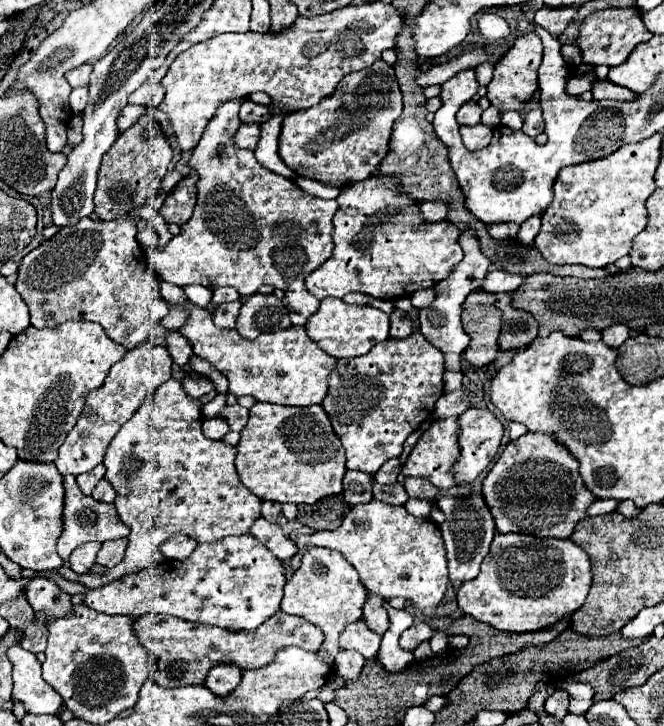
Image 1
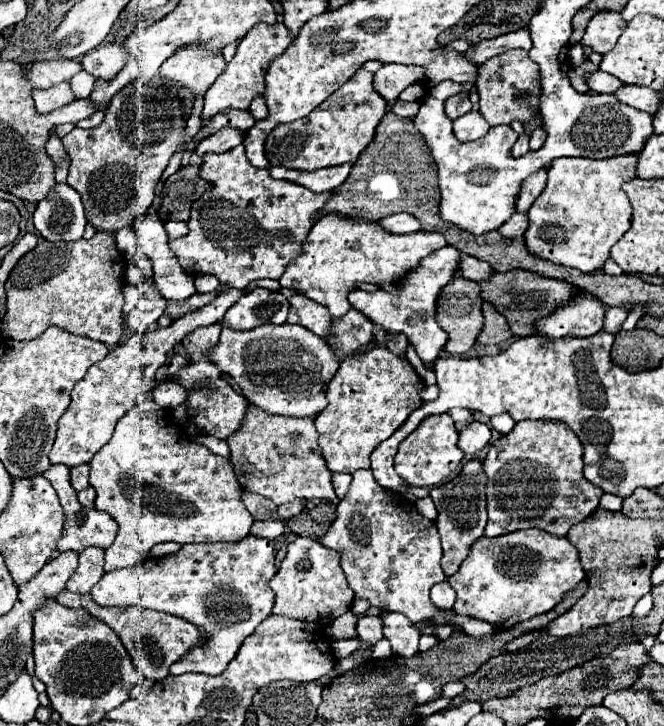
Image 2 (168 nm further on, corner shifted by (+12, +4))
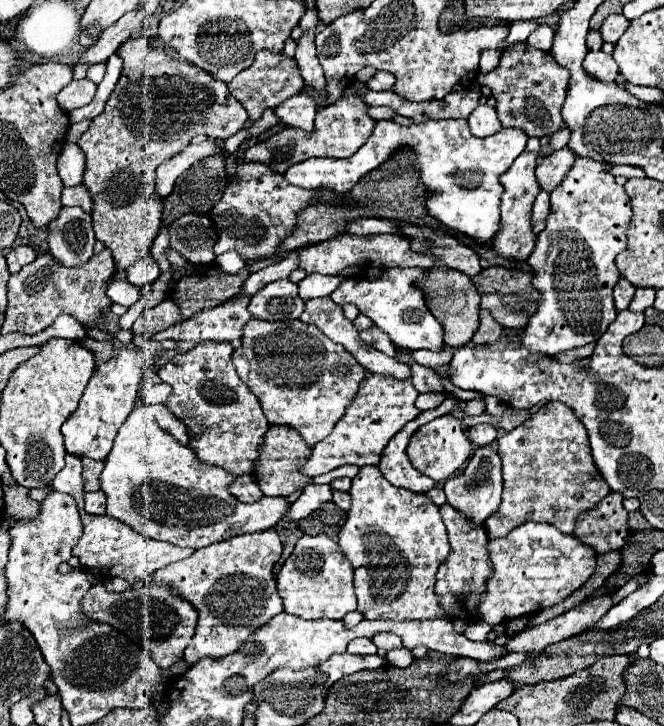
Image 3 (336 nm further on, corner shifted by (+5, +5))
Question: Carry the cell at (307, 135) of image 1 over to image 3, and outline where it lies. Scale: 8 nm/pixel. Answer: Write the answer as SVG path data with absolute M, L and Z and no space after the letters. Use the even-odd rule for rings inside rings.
M363 93L345 95L339 101L335 101L329 107L317 109L315 117L315 129L309 133L299 127L287 127L281 133L275 133L263 143L255 143L253 147L245 149L247 161L265 163L277 173L285 173L289 165L301 163L311 157L331 157L331 159L345 159L351 157L373 133L377 121L369 117L369 105L363 101Z

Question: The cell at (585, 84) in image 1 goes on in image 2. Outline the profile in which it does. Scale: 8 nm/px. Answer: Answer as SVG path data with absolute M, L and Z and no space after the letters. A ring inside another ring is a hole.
M598 70L598 72L592 72L592 74L588 76L588 86L590 86L590 92L592 92L592 94L598 94L598 92L614 94L614 92L622 86L622 82L620 82L616 76Z

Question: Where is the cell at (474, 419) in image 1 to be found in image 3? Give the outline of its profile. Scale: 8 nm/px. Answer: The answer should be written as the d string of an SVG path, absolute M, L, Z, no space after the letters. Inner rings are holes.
M491 423L485 425L473 425L469 429L469 439L475 447L483 447L483 445L491 445L497 439L497 429Z

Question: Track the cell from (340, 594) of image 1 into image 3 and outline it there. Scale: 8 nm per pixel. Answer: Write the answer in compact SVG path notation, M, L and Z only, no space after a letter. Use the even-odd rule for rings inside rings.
M303 535L277 575L279 597L289 615L303 619L343 619L345 613L357 609L353 593L353 569L343 551L327 535Z

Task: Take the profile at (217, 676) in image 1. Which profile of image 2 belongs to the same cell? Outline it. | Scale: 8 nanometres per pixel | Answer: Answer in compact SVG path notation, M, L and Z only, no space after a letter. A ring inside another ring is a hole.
M246 536L240 542L188 544L178 554L142 560L130 568L106 572L90 590L100 606L144 606L170 612L200 630L200 642L172 664L170 674L220 674L236 656L240 644L272 614L274 594L268 582L276 574L274 542Z

